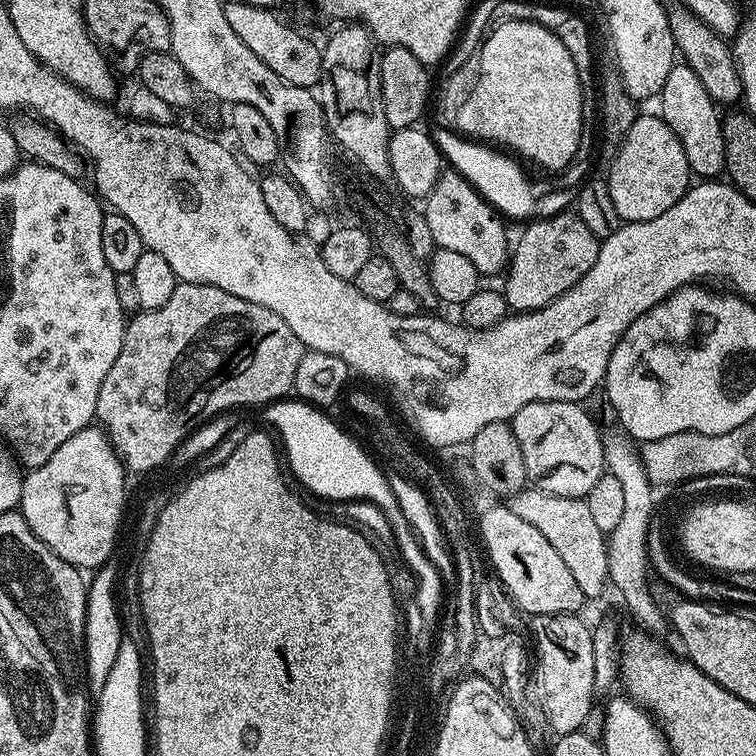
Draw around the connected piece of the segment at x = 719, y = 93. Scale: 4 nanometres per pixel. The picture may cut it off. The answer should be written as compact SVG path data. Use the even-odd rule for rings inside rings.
M674 6L668 8L668 21L670 22L670 34L676 39L676 46L679 55L682 57L683 63L687 64L690 70L694 70L694 74L698 74L698 78L702 82L702 86L706 86L706 94L710 94L710 98L715 100L717 105L732 104L728 106L736 106L741 103L744 95L744 87L740 81L740 70L736 67L734 52L731 47L728 48L725 41L719 34L710 30L704 22L702 22L693 12L683 6Z

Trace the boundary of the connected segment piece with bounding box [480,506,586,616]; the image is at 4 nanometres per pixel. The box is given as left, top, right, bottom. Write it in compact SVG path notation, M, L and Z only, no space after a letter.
M511 507L486 509L480 520L480 536L484 539L491 567L521 613L563 616L579 613L579 608L586 604L578 582L574 582L574 574L570 574L570 566L558 558L558 550L554 550L530 522L522 522Z

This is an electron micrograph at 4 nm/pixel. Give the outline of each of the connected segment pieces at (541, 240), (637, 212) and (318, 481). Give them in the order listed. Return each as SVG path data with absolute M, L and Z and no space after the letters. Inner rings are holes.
M568 212L533 219L529 223L533 224L521 234L520 241L517 244L515 241L502 283L504 297L508 299L508 307L513 313L533 312L546 307L554 302L554 298L566 294L566 290L573 288L582 274L594 266L601 241L580 216Z
M637 115L606 179L621 221L646 222L658 218L658 214L666 214L674 202L683 198L690 187L686 150L682 150L682 142L678 142L674 130L659 115Z
M292 398L273 403L268 410L269 422L280 431L279 439L288 440L282 444L283 451L284 448L288 451L287 463L310 491L325 501L369 499L368 491L380 480L380 468L360 449L360 444L354 437L347 436L324 413L327 411Z

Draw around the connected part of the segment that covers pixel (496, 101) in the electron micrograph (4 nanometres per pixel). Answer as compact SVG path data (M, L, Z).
M511 18L500 20L487 33L479 47L478 60L480 58L480 65L475 65L474 68L477 75L477 87L470 106L459 108L454 114L458 118L458 123L464 128L468 128L468 132L476 132L476 136L492 136L492 140L504 140L504 144L512 144L512 148L520 148L520 152L528 152L528 156L535 158L537 162L542 162L542 166L559 166L559 164L564 164L564 160L568 160L568 156L580 152L582 148L580 146L580 131L584 128L584 92L586 92L586 88L580 82L580 75L568 49L568 44L565 41L560 41L552 32L555 31L547 24L535 24L529 20Z

